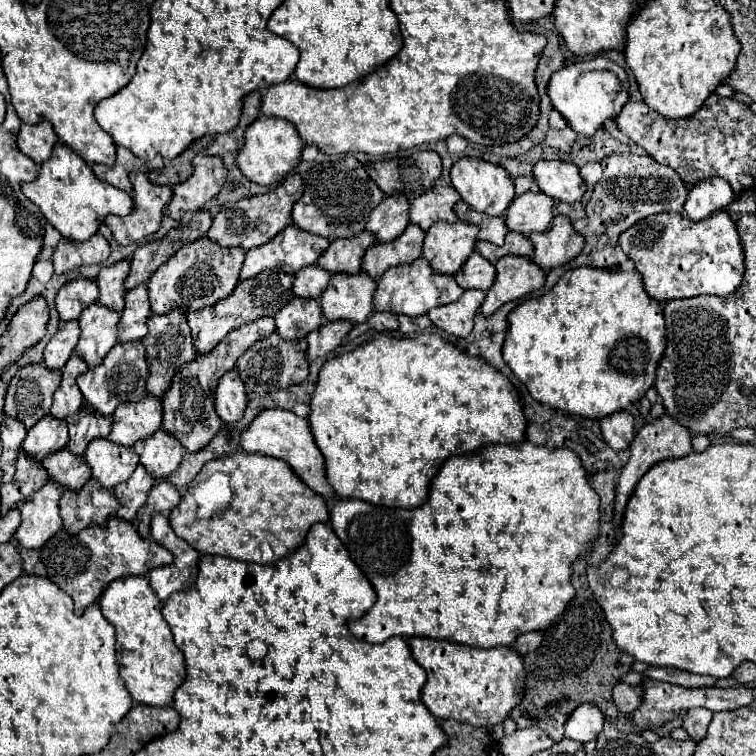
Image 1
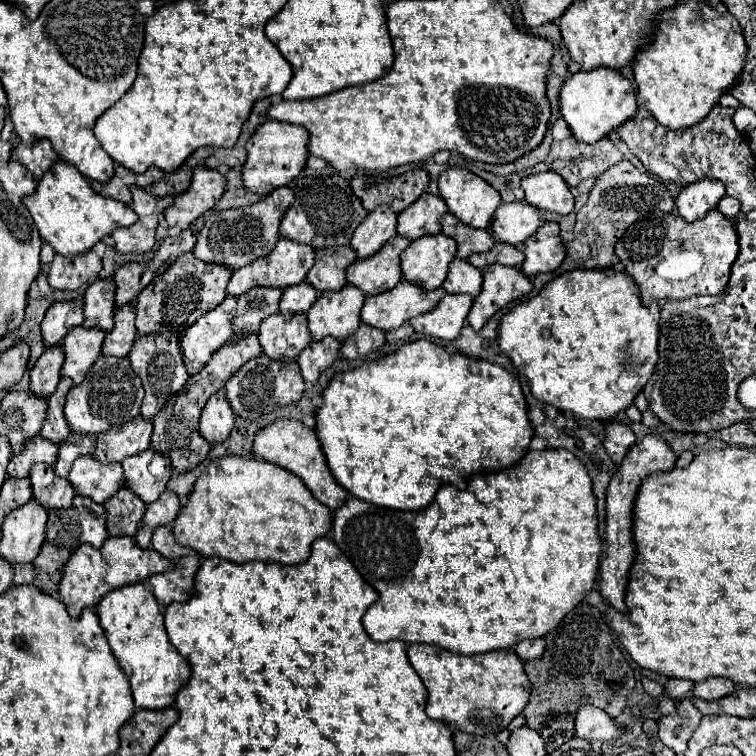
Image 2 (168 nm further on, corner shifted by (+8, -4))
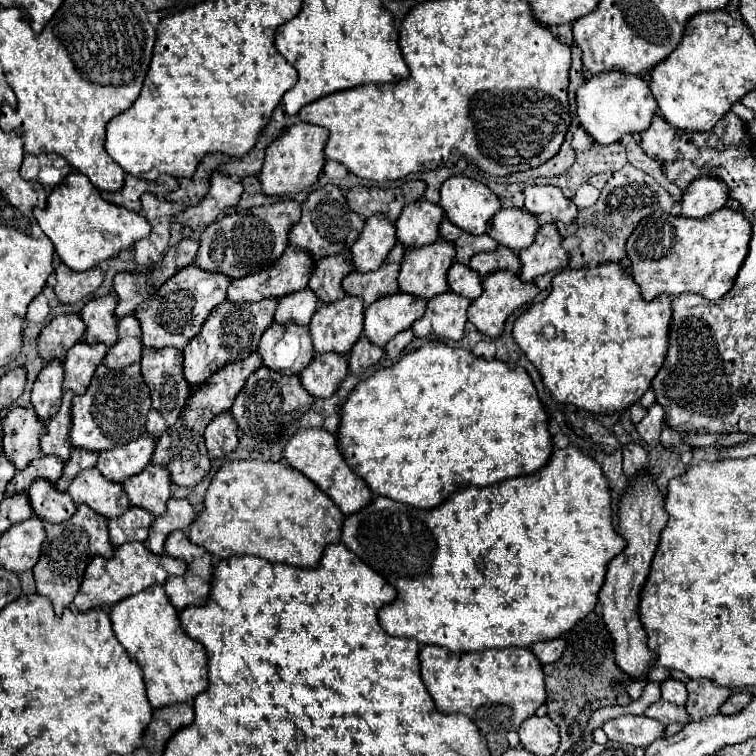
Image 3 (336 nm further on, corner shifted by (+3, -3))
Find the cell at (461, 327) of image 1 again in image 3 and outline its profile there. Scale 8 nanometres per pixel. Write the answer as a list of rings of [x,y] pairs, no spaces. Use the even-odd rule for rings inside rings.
[[[447,290],[427,302],[427,312],[421,320],[413,322],[413,332],[419,338],[435,336],[441,340],[461,340],[467,324],[467,308],[471,300],[461,298]]]

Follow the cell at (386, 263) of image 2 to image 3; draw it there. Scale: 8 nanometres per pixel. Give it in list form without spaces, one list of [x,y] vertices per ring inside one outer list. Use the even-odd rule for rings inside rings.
[[[397,242],[379,270],[375,270],[375,272],[357,272],[355,270],[349,276],[345,276],[343,278],[343,290],[347,294],[363,298],[365,306],[375,302],[377,298],[399,292],[397,274],[399,274],[403,252],[405,252],[405,246],[401,242]]]

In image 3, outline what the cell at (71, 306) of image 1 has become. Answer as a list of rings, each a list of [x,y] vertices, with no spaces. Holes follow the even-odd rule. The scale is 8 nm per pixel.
[[[79,314],[55,316],[39,334],[39,356],[49,362],[53,358],[65,360],[67,350],[85,334],[85,322]]]

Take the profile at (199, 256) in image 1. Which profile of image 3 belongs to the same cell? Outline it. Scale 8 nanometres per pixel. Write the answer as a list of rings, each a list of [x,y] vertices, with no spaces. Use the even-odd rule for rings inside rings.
[[[195,264],[185,266],[185,270],[179,270],[173,278],[169,278],[169,282],[161,286],[161,290],[157,290],[157,294],[151,300],[143,302],[135,312],[135,316],[141,322],[143,344],[147,348],[173,346],[183,350],[183,346],[199,332],[211,310],[227,300],[225,290],[229,284],[231,280],[225,278],[225,274],[207,272],[197,268]]]

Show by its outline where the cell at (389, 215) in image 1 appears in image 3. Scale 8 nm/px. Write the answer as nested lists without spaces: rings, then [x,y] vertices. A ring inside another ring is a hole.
[[[381,214],[369,218],[351,248],[353,264],[359,272],[377,270],[387,258],[389,250],[395,246],[395,226]]]

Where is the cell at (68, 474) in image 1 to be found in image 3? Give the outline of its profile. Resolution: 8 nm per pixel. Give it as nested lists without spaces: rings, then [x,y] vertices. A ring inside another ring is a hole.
[[[45,480],[33,482],[29,488],[33,512],[47,522],[63,522],[75,514],[75,502],[67,492],[59,492],[53,484]]]

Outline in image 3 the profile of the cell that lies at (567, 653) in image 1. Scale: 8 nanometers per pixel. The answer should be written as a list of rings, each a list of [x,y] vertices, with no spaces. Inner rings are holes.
[[[599,608],[587,614],[581,622],[577,622],[565,636],[565,652],[563,656],[543,666],[545,674],[545,688],[547,688],[547,716],[559,726],[561,744],[557,750],[565,752],[571,748],[575,740],[581,738],[581,732],[585,730],[591,714],[597,708],[615,706],[617,694],[623,690],[627,692],[627,686],[631,684],[631,676],[625,674],[617,662],[613,652],[613,640],[605,628],[605,622],[599,614]]]

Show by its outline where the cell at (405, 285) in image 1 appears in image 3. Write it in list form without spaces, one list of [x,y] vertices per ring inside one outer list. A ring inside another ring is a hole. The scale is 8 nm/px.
[[[403,292],[379,298],[365,308],[363,334],[377,346],[385,346],[397,332],[411,328],[415,320],[423,318],[425,306],[425,298],[413,298],[413,294]]]

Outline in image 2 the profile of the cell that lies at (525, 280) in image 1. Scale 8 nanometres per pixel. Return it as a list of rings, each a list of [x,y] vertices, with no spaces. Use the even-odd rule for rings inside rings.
[[[500,263],[486,267],[482,277],[482,293],[474,299],[474,305],[466,317],[474,331],[480,331],[498,309],[532,291],[532,283],[524,273]]]

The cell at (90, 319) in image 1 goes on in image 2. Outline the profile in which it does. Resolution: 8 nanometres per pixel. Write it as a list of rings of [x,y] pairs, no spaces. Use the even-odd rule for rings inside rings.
[[[74,327],[66,339],[64,339],[64,367],[62,375],[70,377],[74,385],[82,383],[86,371],[94,365],[94,361],[100,357],[100,347],[104,341],[104,333],[96,329],[86,327]]]

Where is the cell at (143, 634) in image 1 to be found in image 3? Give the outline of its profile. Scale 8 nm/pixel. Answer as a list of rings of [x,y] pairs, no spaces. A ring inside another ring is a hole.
[[[149,586],[133,598],[125,598],[111,606],[111,622],[117,640],[129,658],[143,670],[147,698],[153,708],[177,702],[191,702],[207,686],[207,656],[199,642],[191,640],[177,620],[177,610],[169,602],[163,586]]]

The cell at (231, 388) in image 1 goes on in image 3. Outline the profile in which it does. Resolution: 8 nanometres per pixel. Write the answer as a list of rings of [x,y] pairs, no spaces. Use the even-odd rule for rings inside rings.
[[[231,412],[217,414],[217,418],[213,418],[213,422],[209,422],[205,430],[205,442],[207,442],[209,456],[215,460],[215,458],[221,458],[233,452],[239,442],[237,432],[239,432],[239,426],[235,418],[231,416]]]

